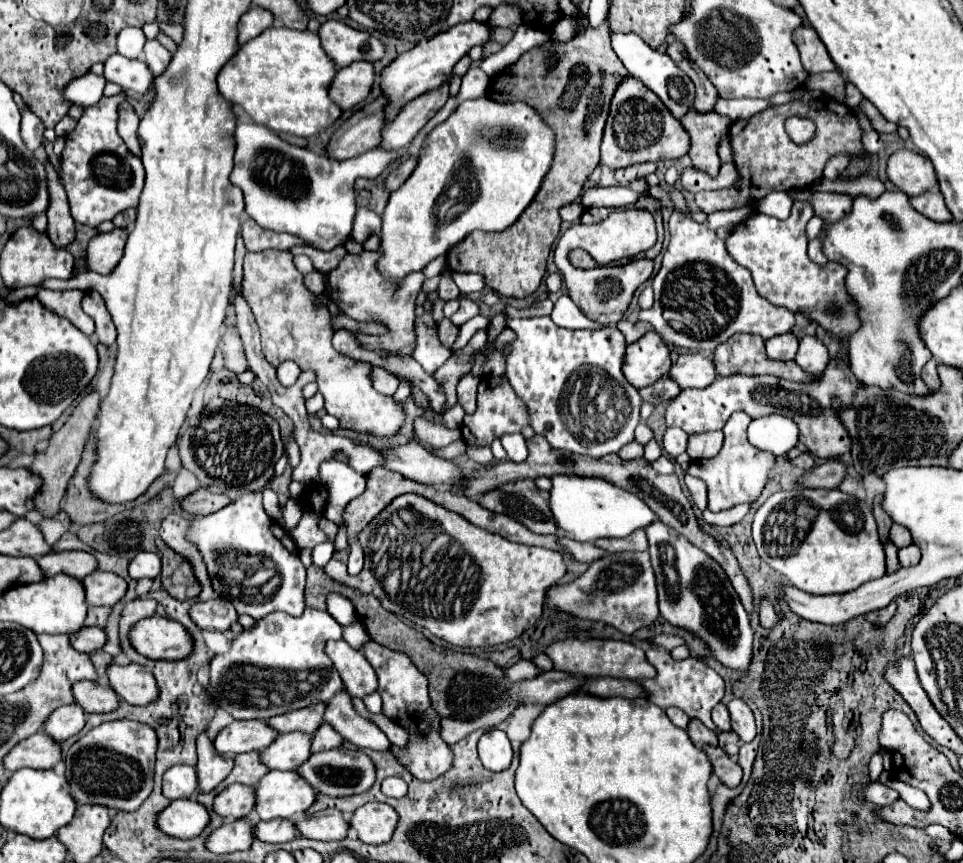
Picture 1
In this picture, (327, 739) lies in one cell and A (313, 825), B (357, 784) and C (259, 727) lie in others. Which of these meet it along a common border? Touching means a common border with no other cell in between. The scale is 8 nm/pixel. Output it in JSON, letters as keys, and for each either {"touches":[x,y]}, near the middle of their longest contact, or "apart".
{"A":"apart","B":{"touches":[326,749]},"C":"apart"}

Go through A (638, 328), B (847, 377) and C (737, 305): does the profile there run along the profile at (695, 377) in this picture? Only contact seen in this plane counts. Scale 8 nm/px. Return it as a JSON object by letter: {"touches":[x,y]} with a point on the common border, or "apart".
{"A":"apart","B":{"touches":[702,387]},"C":{"touches":[699,350]}}

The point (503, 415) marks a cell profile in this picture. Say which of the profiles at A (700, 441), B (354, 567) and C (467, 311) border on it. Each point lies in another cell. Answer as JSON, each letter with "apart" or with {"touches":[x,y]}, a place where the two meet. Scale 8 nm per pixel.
{"A":"apart","B":"apart","C":"apart"}

